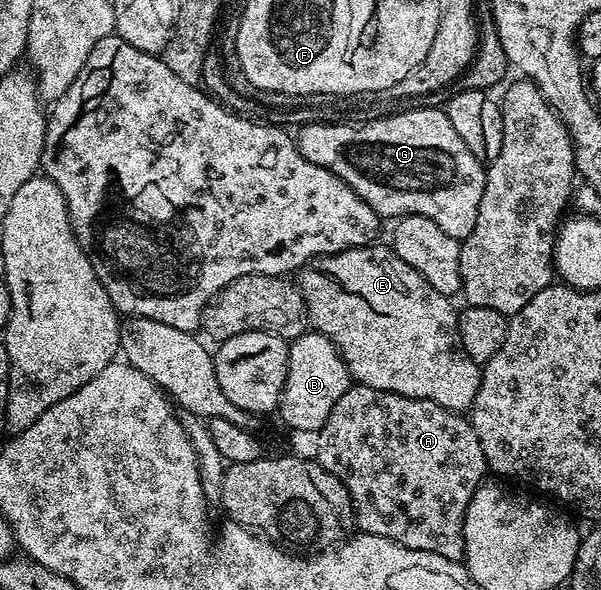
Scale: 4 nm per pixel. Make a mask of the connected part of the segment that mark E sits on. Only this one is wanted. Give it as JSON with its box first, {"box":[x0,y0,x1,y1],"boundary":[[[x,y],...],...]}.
{"box":[296,243,482,413],"boundary":[[[371,243],[361,245],[355,249],[345,249],[339,253],[332,253],[325,257],[319,257],[309,267],[303,268],[297,274],[296,284],[302,290],[302,297],[306,301],[306,315],[308,325],[313,332],[322,333],[328,339],[332,339],[332,343],[338,348],[342,358],[346,361],[346,366],[350,368],[351,378],[357,384],[367,385],[373,389],[379,389],[385,393],[399,393],[405,397],[412,399],[424,399],[436,403],[440,407],[450,409],[453,413],[462,413],[469,410],[476,399],[476,391],[480,391],[480,383],[482,382],[482,370],[478,364],[468,355],[468,351],[464,351],[464,347],[460,343],[460,335],[458,334],[458,315],[459,310],[454,309],[454,301],[445,297],[440,291],[436,291],[436,287],[432,287],[420,275],[420,271],[416,271],[412,267],[408,267],[404,263],[404,259],[400,259],[400,255],[396,255],[393,248],[382,246],[382,243]]]}

